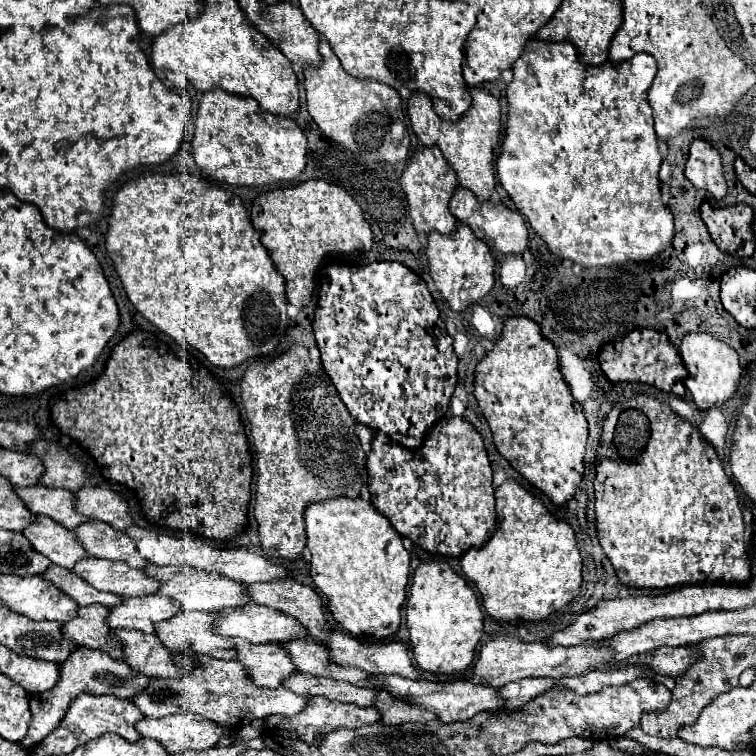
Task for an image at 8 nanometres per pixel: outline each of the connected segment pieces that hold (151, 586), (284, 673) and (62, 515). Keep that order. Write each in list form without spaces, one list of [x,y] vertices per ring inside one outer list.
[[[82,559],[72,571],[78,571],[82,579],[86,579],[98,591],[108,591],[124,597],[150,595],[160,589],[160,581],[144,573],[142,569],[128,567],[122,561],[108,559]]]
[[[232,639],[232,643],[236,645],[240,663],[260,687],[280,687],[282,681],[298,673],[288,651],[282,647],[244,643],[244,639]]]
[[[16,487],[16,495],[20,495],[28,509],[36,515],[46,515],[56,523],[74,529],[88,521],[86,515],[76,511],[76,495],[66,489],[50,489],[50,487]]]

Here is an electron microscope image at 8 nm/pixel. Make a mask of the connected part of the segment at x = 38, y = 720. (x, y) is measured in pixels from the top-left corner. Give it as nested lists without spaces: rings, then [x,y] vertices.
[[[80,647],[74,655],[70,655],[70,659],[66,663],[60,665],[62,669],[62,677],[60,677],[60,683],[52,689],[52,691],[46,691],[46,693],[40,693],[40,695],[32,695],[30,697],[30,711],[32,711],[32,723],[30,723],[30,729],[28,729],[28,735],[20,741],[20,745],[24,749],[30,749],[34,747],[36,743],[40,743],[40,739],[44,739],[48,733],[52,733],[64,713],[68,711],[70,703],[80,695],[80,693],[90,693],[90,695],[114,695],[118,699],[128,699],[132,701],[136,695],[144,693],[148,683],[152,681],[150,677],[142,675],[142,673],[134,673],[132,667],[126,663],[126,661],[116,661],[112,659],[108,653],[100,653],[100,651],[94,651],[94,649],[84,649]]]

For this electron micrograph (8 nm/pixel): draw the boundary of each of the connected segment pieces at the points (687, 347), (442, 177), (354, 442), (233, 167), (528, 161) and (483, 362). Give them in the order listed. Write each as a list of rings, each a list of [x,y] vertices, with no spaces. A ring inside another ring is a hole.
[[[686,333],[678,351],[688,369],[686,387],[692,393],[698,409],[704,411],[716,403],[724,403],[736,393],[736,387],[740,381],[740,363],[738,363],[736,351],[728,347],[724,341],[708,333]]]
[[[436,145],[422,147],[410,157],[404,173],[400,175],[400,187],[406,193],[408,213],[418,233],[422,235],[428,235],[430,231],[452,233],[456,229],[456,217],[450,213],[448,201],[454,189],[458,187],[458,181],[456,181],[456,173],[450,169],[448,161],[444,159],[442,151]]]
[[[292,345],[288,351],[270,361],[248,363],[240,389],[258,457],[254,515],[258,521],[262,551],[274,559],[298,559],[306,545],[306,505],[312,501],[324,501],[328,497],[360,497],[360,489],[368,479],[364,465],[366,455],[354,433],[356,419],[348,413],[324,367],[312,361],[308,349],[302,345]]]
[[[210,89],[202,93],[194,121],[196,165],[212,179],[228,185],[276,185],[294,181],[306,165],[306,135],[292,117],[266,113],[250,97]]]
[[[530,39],[524,47],[524,53],[516,59],[512,65],[512,81],[506,87],[506,101],[508,101],[508,119],[506,119],[506,131],[504,131],[504,141],[502,141],[502,151],[496,157],[496,173],[514,201],[516,209],[530,221],[532,229],[546,241],[548,249],[558,255],[560,259],[572,259],[574,263],[582,267],[614,267],[626,261],[646,261],[658,255],[664,247],[672,243],[674,237],[674,217],[670,209],[662,203],[660,197],[660,179],[658,179],[658,169],[662,163],[660,151],[658,151],[658,137],[654,131],[654,117],[652,109],[646,101],[646,93],[654,81],[656,75],[656,59],[648,53],[636,53],[632,59],[622,61],[622,63],[604,63],[604,65],[586,65],[578,59],[576,47],[568,41],[540,41],[540,39]]]
[[[508,317],[502,323],[502,337],[476,365],[474,397],[492,429],[494,445],[500,455],[508,459],[522,477],[526,477],[534,487],[548,495],[556,505],[564,505],[574,497],[576,487],[582,481],[588,421],[580,403],[572,397],[568,385],[562,379],[556,347],[542,337],[540,327],[528,317]]]

